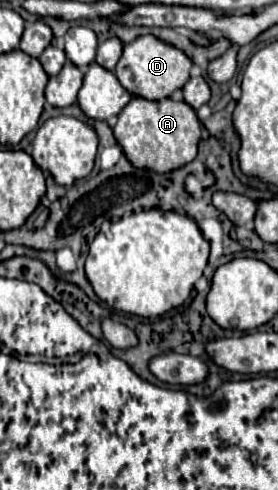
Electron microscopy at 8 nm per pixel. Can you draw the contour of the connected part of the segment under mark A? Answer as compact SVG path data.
M133 97L129 105L121 109L113 131L125 157L133 165L141 169L153 169L157 173L167 173L193 161L197 157L197 145L201 139L201 123L195 109L189 103L173 101L171 97L159 101Z

